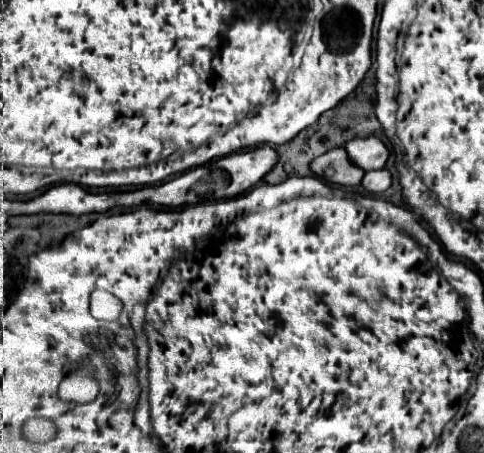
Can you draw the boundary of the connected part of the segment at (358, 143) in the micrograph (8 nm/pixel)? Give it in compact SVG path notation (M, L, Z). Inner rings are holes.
M371 135L371 137L357 137L357 139L351 139L347 145L345 145L347 153L351 155L351 161L355 161L359 167L363 167L365 171L371 171L371 169L383 169L387 159L389 159L389 149L385 147L385 143Z

